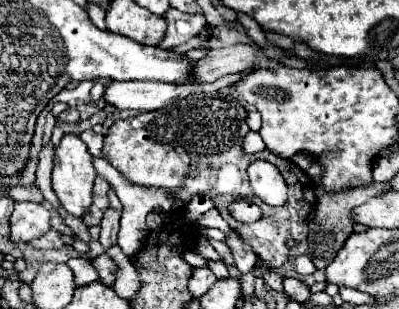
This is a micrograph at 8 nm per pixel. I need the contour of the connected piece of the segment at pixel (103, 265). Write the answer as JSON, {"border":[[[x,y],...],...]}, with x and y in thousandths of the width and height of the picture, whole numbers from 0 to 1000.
{"border":[[[253,822],[238,841],[228,841],[228,854],[238,861],[238,874],[248,887],[248,913],[263,919],[263,926],[283,926],[283,913],[288,913],[288,874],[293,874],[288,848],[268,822]]]}

